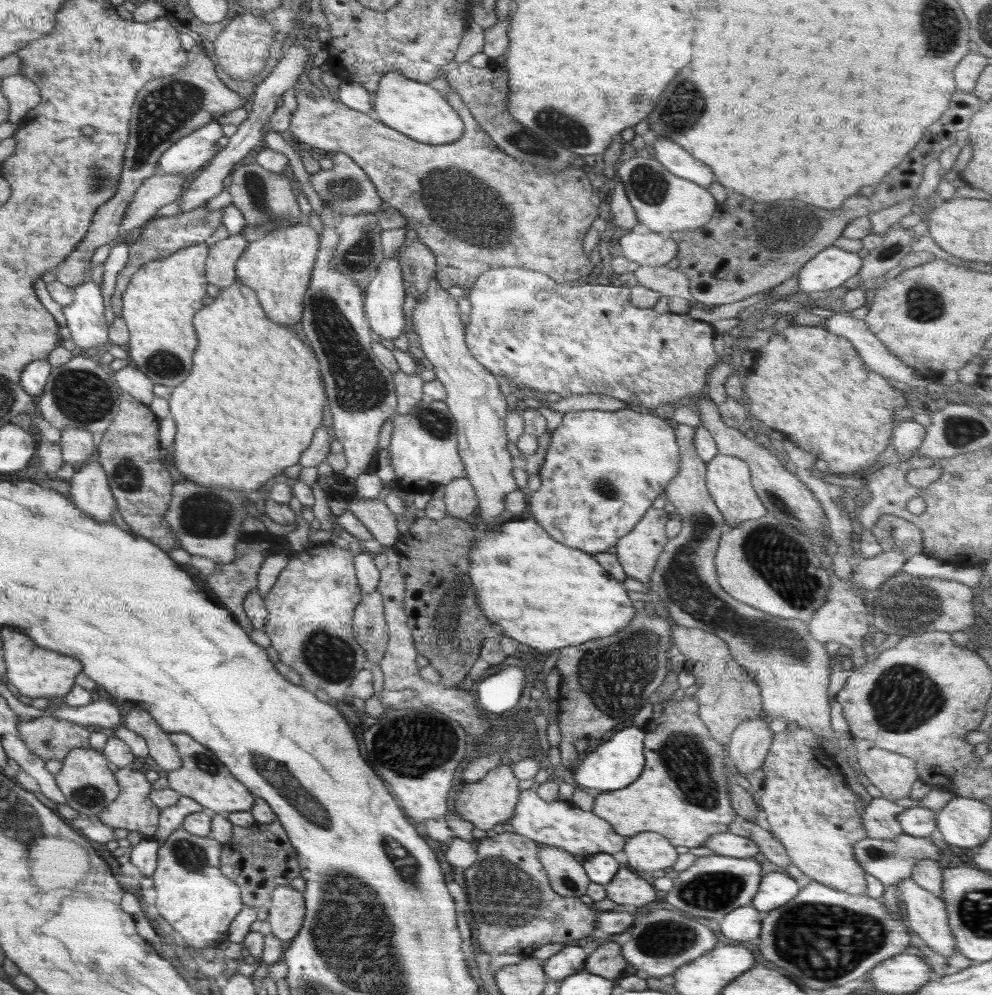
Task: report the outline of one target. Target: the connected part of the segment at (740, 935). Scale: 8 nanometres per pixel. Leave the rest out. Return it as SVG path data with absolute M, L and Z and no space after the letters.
M751 904L731 910L719 923L720 932L732 940L759 938L761 920L767 912L756 910Z

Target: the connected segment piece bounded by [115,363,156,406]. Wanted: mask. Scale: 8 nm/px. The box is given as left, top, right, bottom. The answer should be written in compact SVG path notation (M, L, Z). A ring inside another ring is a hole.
M131 363L116 371L115 377L123 393L130 394L144 405L149 406L156 397L152 380Z

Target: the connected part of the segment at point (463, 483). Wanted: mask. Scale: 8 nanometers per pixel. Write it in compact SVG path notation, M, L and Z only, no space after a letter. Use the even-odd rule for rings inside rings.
M467 478L454 479L445 485L443 496L450 517L470 519L472 511L479 506L474 487Z

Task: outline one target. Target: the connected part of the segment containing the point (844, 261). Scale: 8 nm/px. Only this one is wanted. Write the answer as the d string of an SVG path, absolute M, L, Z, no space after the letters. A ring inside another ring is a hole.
M830 245L800 270L798 291L808 294L843 286L848 279L858 275L862 264L863 259L858 254Z

